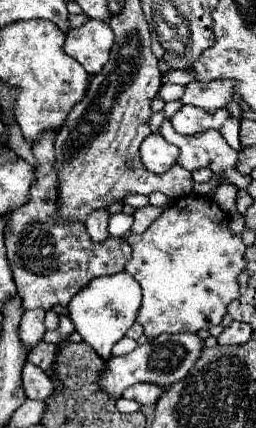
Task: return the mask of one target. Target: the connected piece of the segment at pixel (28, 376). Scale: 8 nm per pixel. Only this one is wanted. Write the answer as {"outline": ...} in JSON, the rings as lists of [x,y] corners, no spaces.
{"outline":[[[27,363],[23,367],[21,377],[23,377],[23,389],[25,389],[27,399],[43,401],[45,397],[49,397],[53,393],[53,383],[43,369],[37,369],[35,365]]]}

